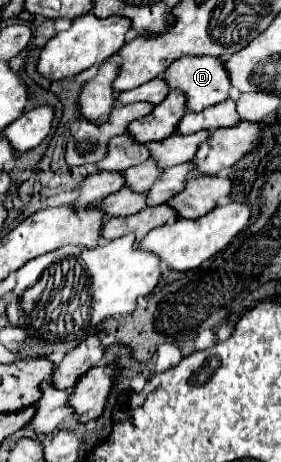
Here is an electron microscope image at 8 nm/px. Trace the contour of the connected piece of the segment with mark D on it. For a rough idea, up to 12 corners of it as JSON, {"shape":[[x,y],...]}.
{"shape":[[182,56],[164,80],[186,92],[194,112],[226,100],[224,60]]}

